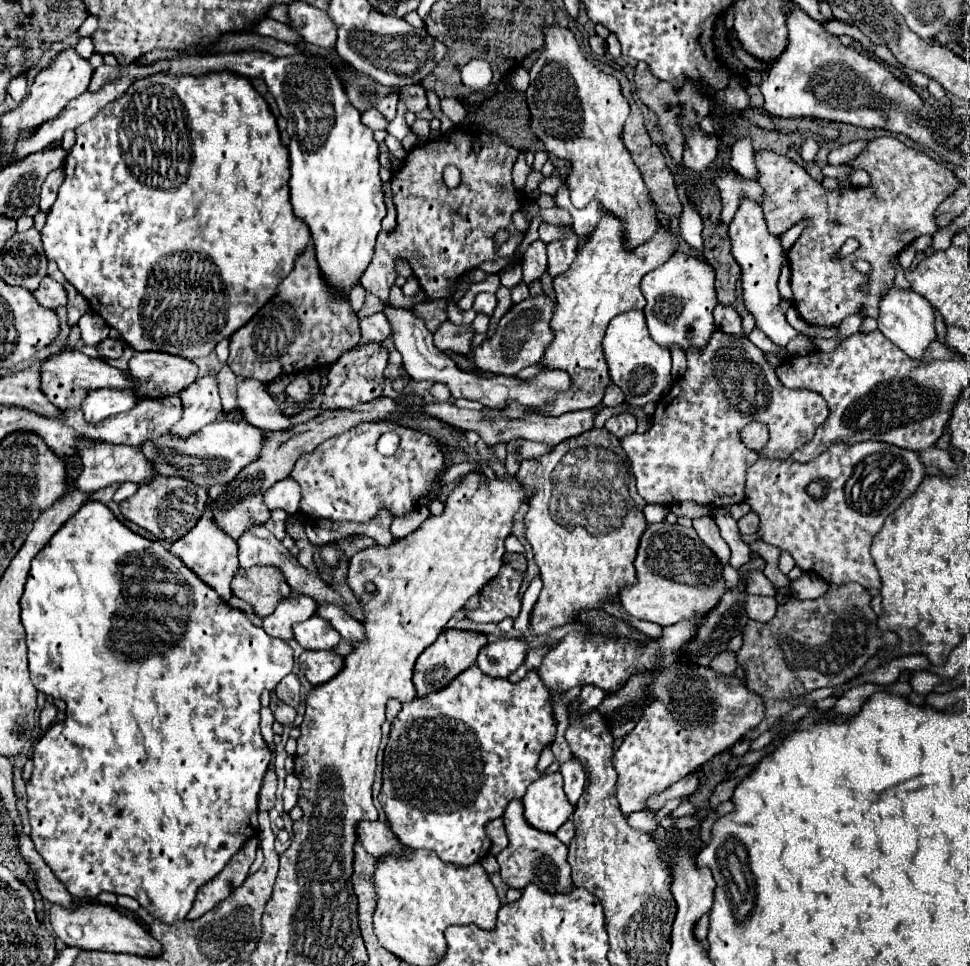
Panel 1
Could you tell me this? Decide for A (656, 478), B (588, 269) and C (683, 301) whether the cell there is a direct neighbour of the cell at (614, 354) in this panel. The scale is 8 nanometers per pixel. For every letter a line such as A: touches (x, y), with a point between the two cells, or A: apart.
A: touches (665, 392)
B: touches (606, 333)
C: touches (650, 335)

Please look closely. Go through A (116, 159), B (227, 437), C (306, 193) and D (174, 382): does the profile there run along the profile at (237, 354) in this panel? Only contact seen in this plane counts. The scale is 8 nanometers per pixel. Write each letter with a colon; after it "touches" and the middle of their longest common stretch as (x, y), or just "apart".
A: touches (274, 295)
B: apart
C: touches (321, 274)
D: apart

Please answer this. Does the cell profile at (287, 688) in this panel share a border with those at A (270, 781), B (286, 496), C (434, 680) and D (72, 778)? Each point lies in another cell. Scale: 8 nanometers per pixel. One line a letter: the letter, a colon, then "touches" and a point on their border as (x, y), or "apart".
A: apart
B: apart
C: apart
D: touches (281, 679)

